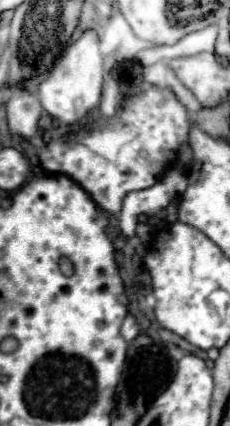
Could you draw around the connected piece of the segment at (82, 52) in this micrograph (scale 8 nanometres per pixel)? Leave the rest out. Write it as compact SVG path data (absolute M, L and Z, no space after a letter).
M85 31L63 55L55 61L49 77L39 85L39 101L51 119L57 119L65 127L79 125L89 111L99 107L103 85L103 61L99 55L99 39L95 31Z

